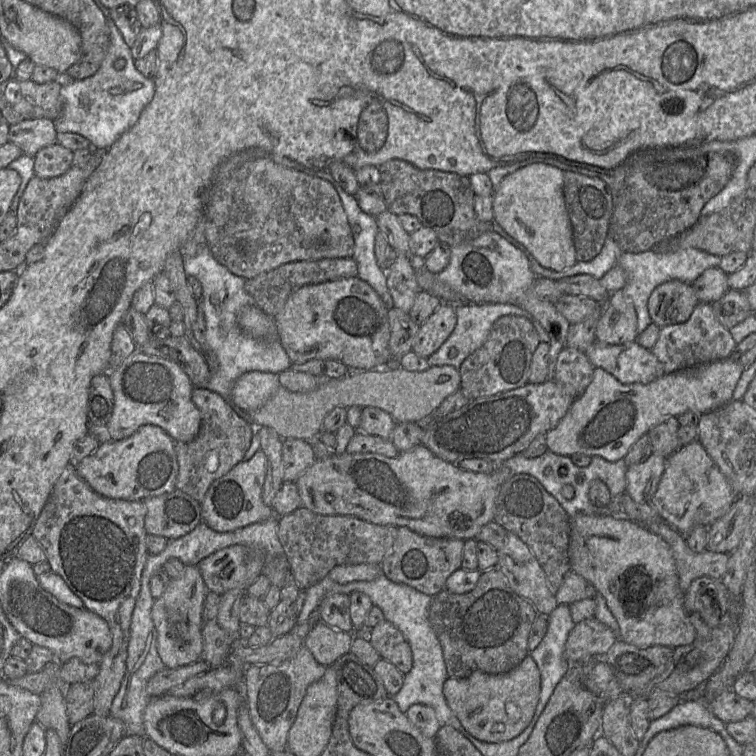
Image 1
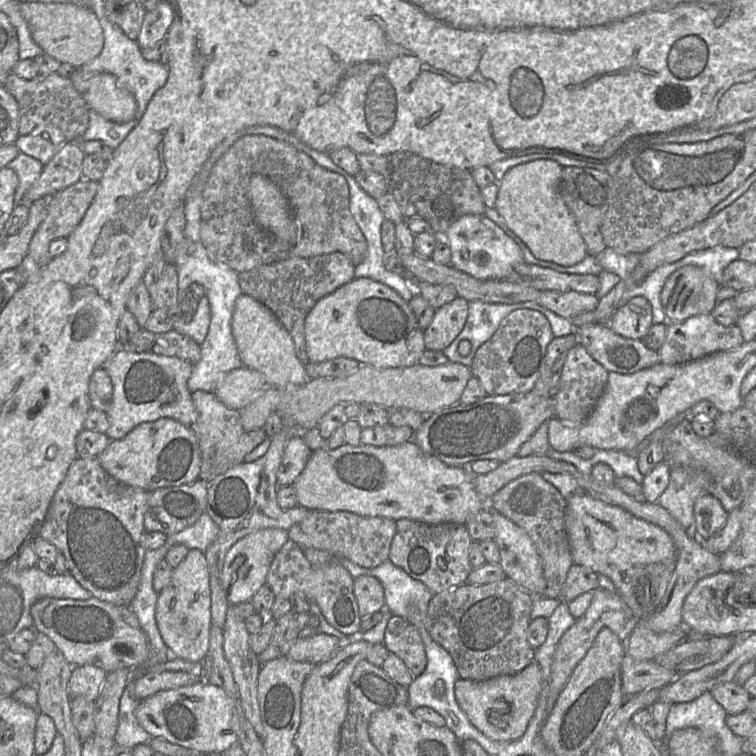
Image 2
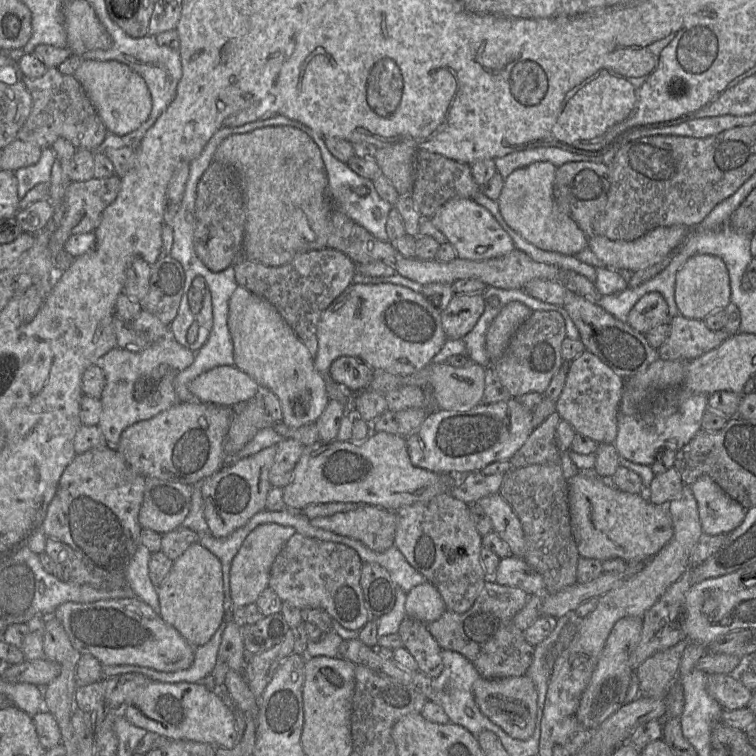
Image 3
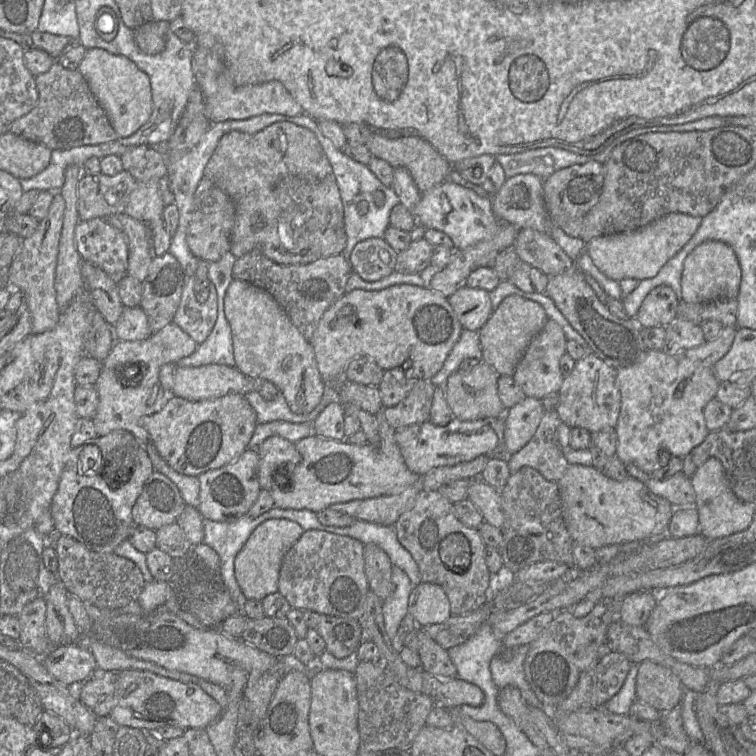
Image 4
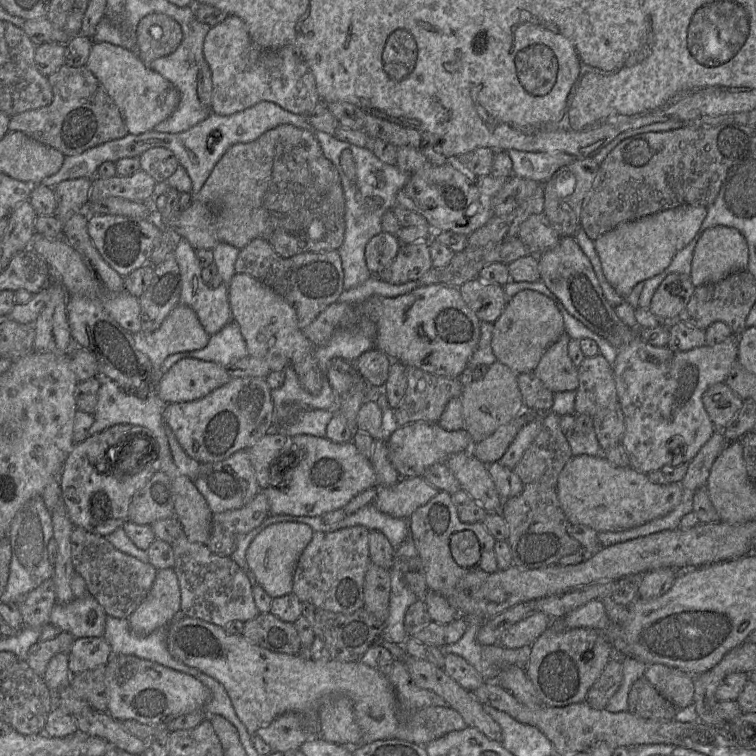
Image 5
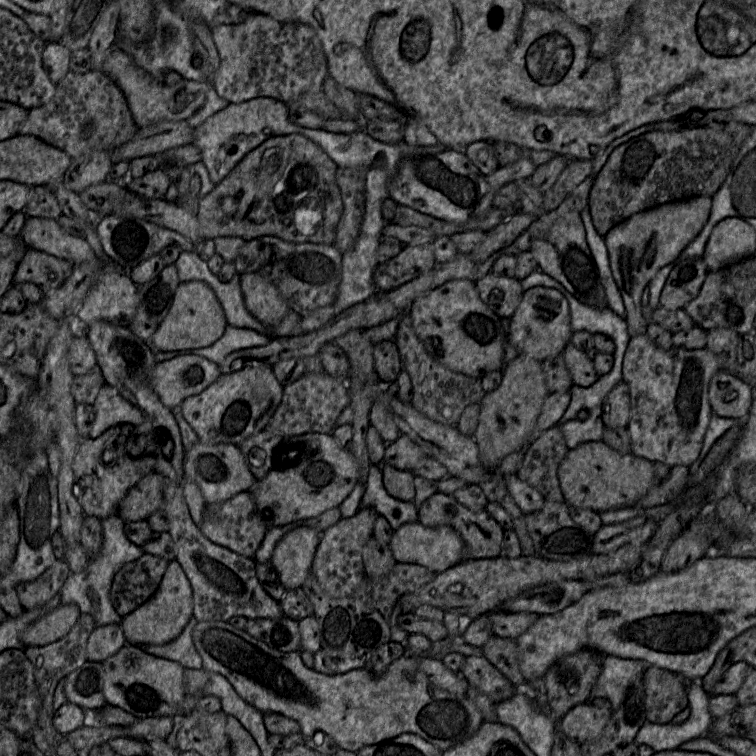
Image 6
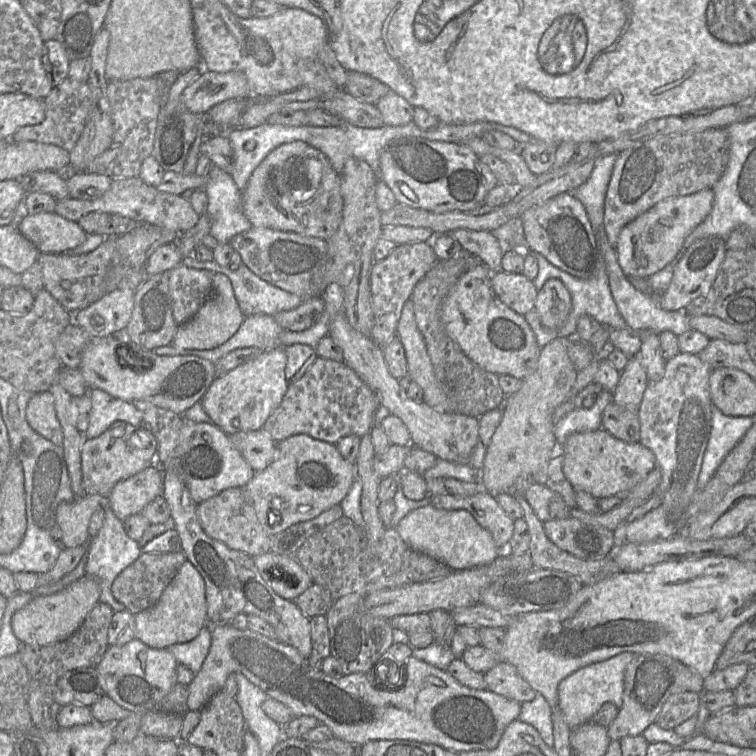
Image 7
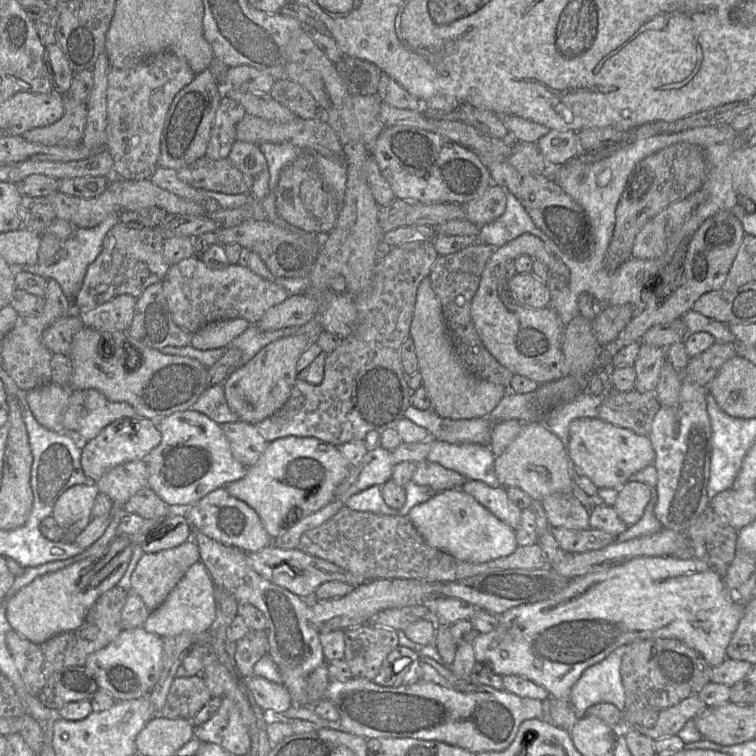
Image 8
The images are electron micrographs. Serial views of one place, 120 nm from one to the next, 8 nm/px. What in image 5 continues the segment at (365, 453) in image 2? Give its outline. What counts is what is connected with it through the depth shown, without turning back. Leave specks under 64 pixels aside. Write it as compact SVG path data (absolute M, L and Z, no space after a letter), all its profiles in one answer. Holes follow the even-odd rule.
M302 434L292 439L290 444L302 444L302 448L289 450L294 456L293 472L285 470L276 473L269 481L271 486L262 489L269 502L269 514L293 516L322 516L336 509L342 509L362 491L377 487L375 469L371 460L363 456L352 441L337 443L326 437Z

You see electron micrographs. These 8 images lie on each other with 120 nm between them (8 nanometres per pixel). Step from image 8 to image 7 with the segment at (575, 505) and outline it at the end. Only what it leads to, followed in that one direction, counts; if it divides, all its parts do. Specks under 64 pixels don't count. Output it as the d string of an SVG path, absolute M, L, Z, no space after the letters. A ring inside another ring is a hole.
M532 483L526 487L523 496L543 522L570 517L570 508L561 495L545 485Z

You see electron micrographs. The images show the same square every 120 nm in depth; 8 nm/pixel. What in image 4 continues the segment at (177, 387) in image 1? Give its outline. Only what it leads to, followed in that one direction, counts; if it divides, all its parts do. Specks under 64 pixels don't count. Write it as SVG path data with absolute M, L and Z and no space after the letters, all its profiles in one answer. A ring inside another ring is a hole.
M173 321L144 340L117 340L102 362L101 373L95 383L98 405L92 421L97 435L126 430L143 445L143 433L148 433L142 425L142 419L161 410L169 398L160 382L162 366L176 364L180 359L192 355L198 346L199 344ZM134 367L137 367L136 371L132 371ZM122 368L124 370L121 372ZM127 374L136 374L138 377L127 378Z

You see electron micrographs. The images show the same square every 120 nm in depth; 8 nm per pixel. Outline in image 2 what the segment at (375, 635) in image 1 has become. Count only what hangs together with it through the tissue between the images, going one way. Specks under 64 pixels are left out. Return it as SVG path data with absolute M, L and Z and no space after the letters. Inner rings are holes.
M392 615L388 621L382 644L405 663L413 677L421 675L427 666L425 647L418 629L400 616Z

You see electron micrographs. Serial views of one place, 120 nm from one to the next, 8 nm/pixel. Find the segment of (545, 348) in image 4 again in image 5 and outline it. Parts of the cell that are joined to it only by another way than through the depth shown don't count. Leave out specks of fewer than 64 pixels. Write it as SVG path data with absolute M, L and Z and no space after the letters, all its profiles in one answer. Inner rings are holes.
M564 332L542 355L538 365L533 370L546 388L554 393L576 391L578 369L568 355L570 337Z

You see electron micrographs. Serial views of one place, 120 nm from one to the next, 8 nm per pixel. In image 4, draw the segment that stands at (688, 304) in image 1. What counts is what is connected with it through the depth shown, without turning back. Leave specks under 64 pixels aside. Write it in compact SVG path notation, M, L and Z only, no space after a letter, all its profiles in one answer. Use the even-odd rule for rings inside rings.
M708 240L698 245L685 259L681 276L681 300L704 303L737 298L741 268L734 250L726 243Z

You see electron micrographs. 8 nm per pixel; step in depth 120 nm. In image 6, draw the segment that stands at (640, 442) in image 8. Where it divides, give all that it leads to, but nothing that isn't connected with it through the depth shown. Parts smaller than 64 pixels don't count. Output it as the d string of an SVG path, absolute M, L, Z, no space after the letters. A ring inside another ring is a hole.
M602 440L581 443L568 450L558 468L558 481L567 505L598 513L635 506L657 483L653 462L632 453L620 454Z

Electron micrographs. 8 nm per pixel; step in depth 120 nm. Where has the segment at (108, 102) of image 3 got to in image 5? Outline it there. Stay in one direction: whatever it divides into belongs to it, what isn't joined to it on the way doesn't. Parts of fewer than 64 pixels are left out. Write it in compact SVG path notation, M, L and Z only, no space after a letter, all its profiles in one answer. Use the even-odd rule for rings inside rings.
M107 42L94 43L85 66L114 100L129 134L151 131L178 107L181 93L169 80L147 67L135 51Z

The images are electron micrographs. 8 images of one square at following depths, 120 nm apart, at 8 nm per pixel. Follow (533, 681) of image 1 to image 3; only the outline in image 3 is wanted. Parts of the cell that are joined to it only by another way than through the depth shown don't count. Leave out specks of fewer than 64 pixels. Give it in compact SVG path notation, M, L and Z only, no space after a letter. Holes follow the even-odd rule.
M528 675L501 679L480 677L473 683L472 690L481 713L510 737L527 740L533 735L536 728L537 691L533 680Z

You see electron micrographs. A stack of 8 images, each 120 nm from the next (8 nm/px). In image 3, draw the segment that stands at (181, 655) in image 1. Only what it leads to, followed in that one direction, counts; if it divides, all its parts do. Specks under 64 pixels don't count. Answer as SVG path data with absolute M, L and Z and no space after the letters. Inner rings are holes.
M199 542L193 543L172 563L170 573L158 587L158 600L161 618L193 647L203 646L226 619L221 562Z

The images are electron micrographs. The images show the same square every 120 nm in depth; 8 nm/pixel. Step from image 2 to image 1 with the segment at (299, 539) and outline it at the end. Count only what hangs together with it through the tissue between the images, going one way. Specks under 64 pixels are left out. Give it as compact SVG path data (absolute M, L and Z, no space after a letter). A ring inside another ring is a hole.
M303 506L281 516L278 523L278 538L300 590L310 588L338 565L380 565L397 534L396 526L377 525L350 515L320 515Z

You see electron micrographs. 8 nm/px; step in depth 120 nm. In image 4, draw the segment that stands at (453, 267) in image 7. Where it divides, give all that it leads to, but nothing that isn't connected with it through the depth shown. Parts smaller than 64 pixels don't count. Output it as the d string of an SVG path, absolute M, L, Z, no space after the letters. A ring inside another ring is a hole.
M419 379L407 396L397 405L383 407L382 417L395 431L427 421L435 390L430 379Z

